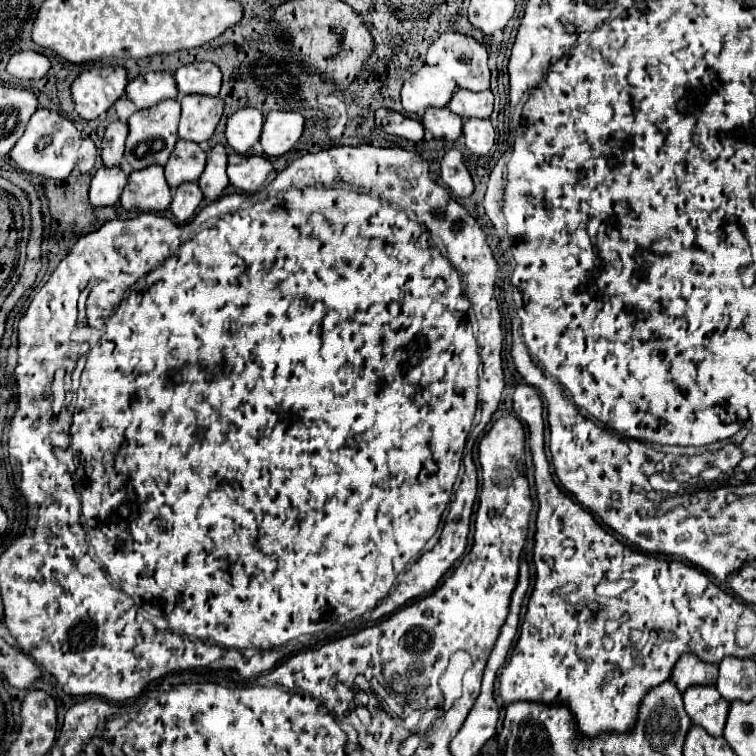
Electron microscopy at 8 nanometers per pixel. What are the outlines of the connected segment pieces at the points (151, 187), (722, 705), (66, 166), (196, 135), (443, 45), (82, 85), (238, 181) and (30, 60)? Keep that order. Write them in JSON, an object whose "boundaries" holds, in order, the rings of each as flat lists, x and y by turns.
{"boundaries":[[[153,164,149,168,131,172,119,202,125,210,167,210,171,204,171,188,165,180,163,166]],[[689,686,683,692,683,702,693,724,703,726,711,736,723,734,729,702,715,686]],[[39,108,27,128,25,128,25,134,19,138,19,142,13,146,11,150,11,160,15,162,15,166,23,172,29,172,29,174,39,174,39,176,45,176,45,178,55,178,55,180,63,180,71,174,71,170,75,168,77,164,77,150,79,150,79,144,81,144,81,134,79,130,75,128,75,124,67,118,63,118,61,114,57,112,51,112,51,110,45,110,45,108]],[[187,94,181,98,181,122,179,122,179,138,205,142,215,132,223,116,223,100,219,96,205,96,205,94]],[[441,34,427,52,427,64,443,64,453,72,459,88,481,92,489,88,487,50,481,42,465,34]],[[101,66,85,70,71,86,73,102,81,118,93,120,125,94,127,70,123,66]],[[247,156,239,164,229,164,227,174,231,184,241,192,257,192,273,166,265,156]],[[31,50,13,54,7,64,7,72,23,80,39,80,49,72,49,68,51,68,49,58,41,52,31,52]]]}

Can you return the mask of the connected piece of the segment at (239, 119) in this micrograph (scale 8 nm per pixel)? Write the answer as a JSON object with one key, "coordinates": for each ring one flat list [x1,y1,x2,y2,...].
{"coordinates":[[241,108,241,110,237,110,227,122,227,130,225,130,227,144,235,152,245,154,259,140,263,122,265,122,263,112,257,110,257,108]]}

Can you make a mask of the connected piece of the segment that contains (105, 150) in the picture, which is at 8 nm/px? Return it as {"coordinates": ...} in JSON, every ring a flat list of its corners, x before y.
{"coordinates":[[119,120,107,126,105,138,101,144,101,158,103,158,105,166,121,166,127,132,129,132,127,124,119,122]]}

